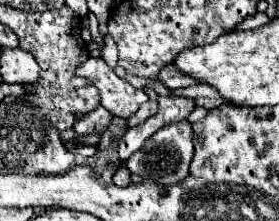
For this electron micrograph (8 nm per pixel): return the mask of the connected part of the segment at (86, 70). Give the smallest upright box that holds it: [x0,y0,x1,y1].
[77,58,149,118]

